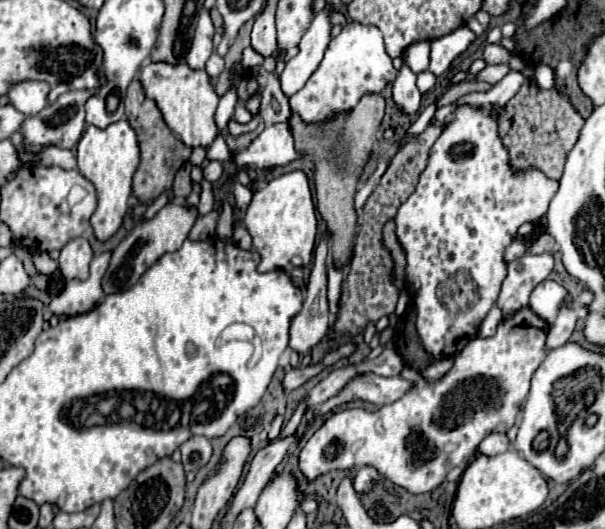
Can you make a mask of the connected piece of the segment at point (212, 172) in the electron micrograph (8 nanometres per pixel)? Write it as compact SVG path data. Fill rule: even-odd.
M208 161L208 163L204 165L204 179L210 181L210 183L214 183L214 181L220 179L222 171L224 171L224 167L222 167L220 161Z

